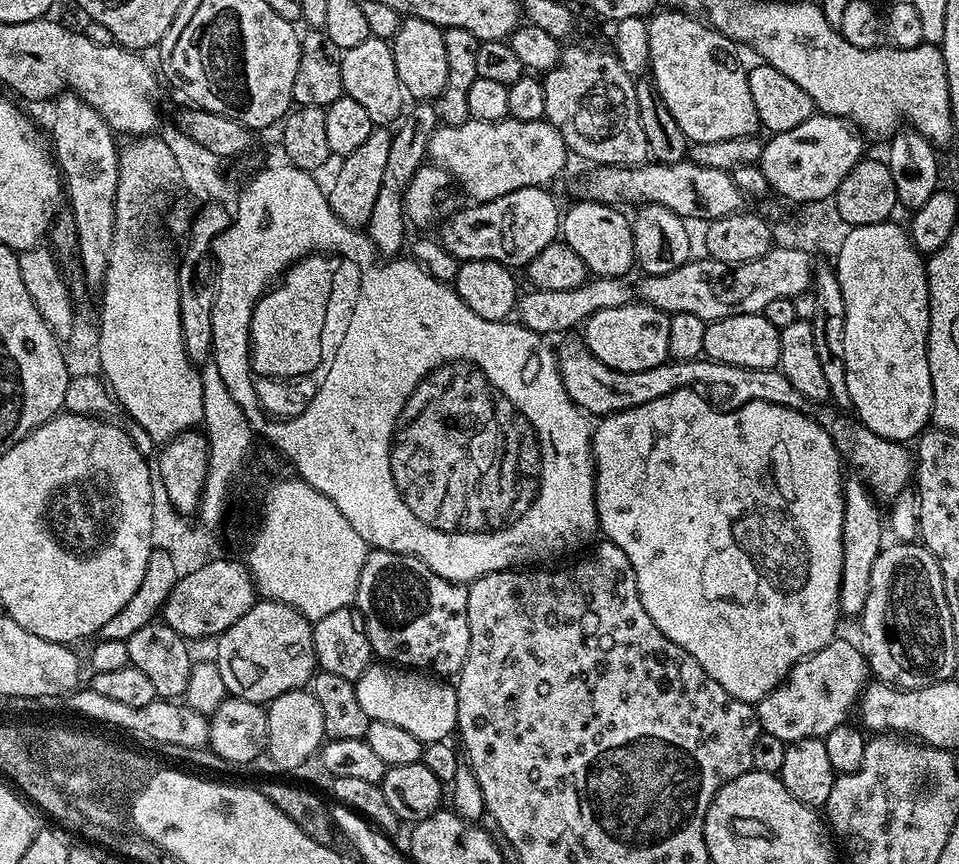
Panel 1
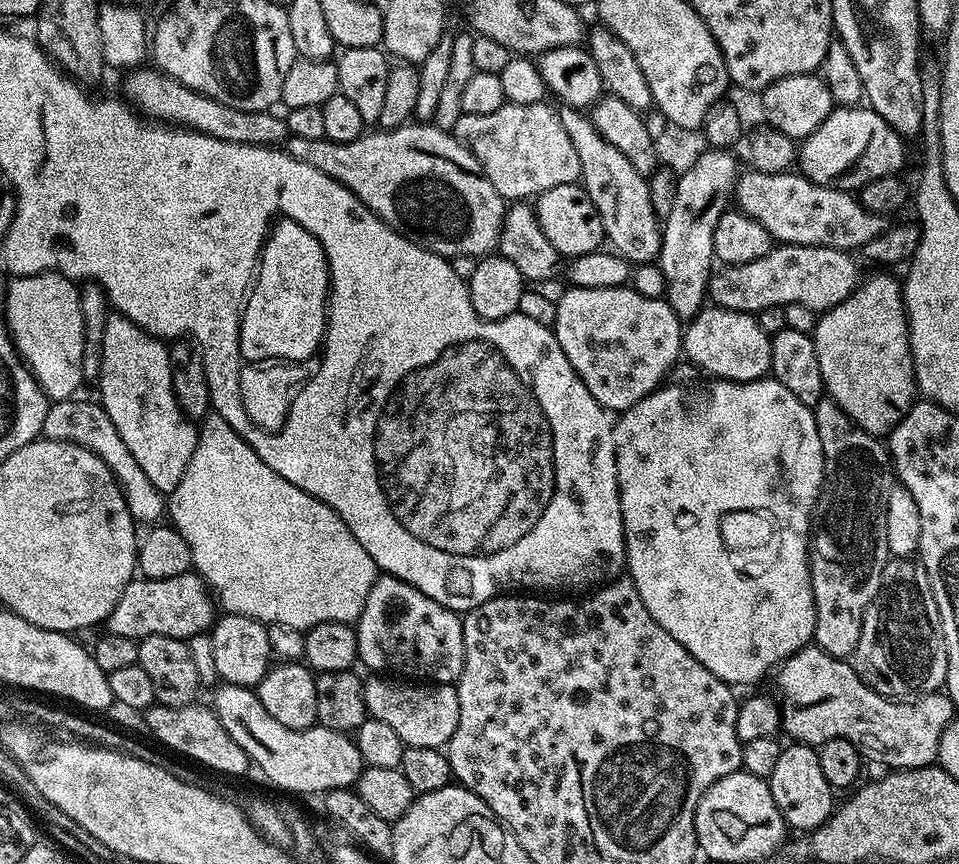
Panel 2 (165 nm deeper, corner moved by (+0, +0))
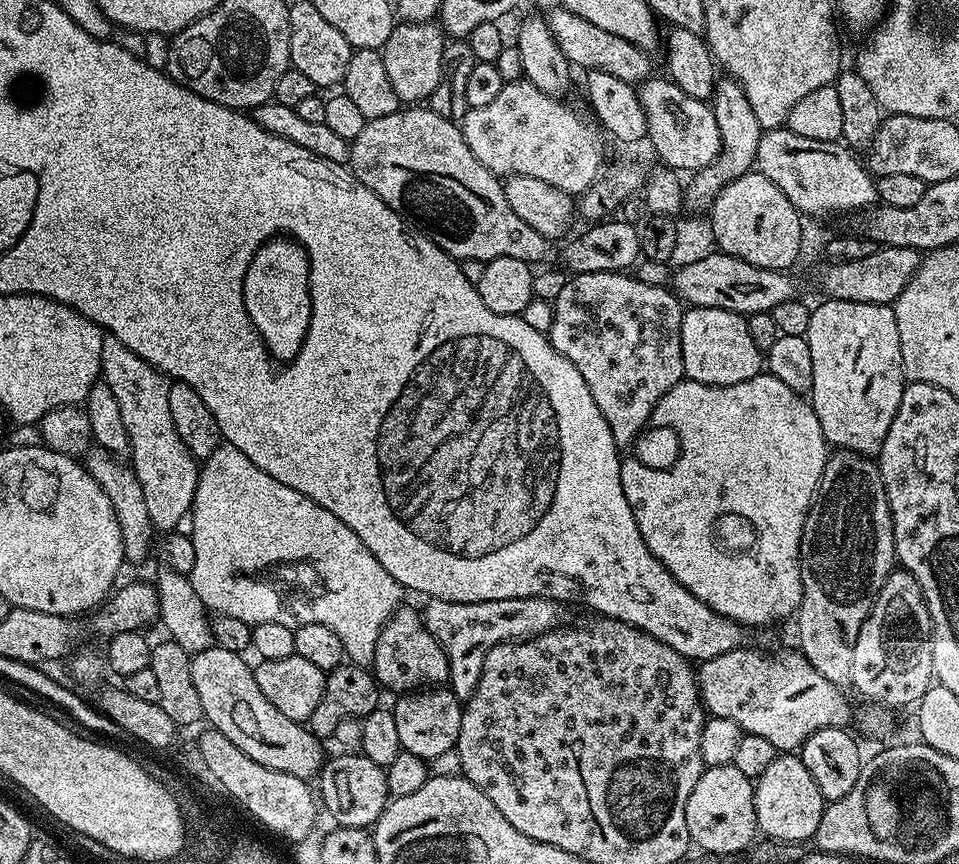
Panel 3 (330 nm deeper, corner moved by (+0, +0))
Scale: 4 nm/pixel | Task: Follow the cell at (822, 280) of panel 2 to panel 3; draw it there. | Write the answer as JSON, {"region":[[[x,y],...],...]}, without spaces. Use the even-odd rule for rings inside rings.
{"region":[[[880,246],[868,258],[824,262],[820,268],[820,288],[825,297],[833,300],[891,305],[920,268],[921,259],[921,253],[914,248]]]}

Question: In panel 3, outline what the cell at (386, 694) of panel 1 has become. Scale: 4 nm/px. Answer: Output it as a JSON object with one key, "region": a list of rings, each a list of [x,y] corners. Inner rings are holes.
{"region":[[[425,686],[397,695],[396,705],[390,711],[394,718],[394,726],[398,728],[398,742],[401,749],[426,762],[433,762],[456,747],[456,739],[460,733],[460,713],[462,700],[459,700],[448,686]]]}

